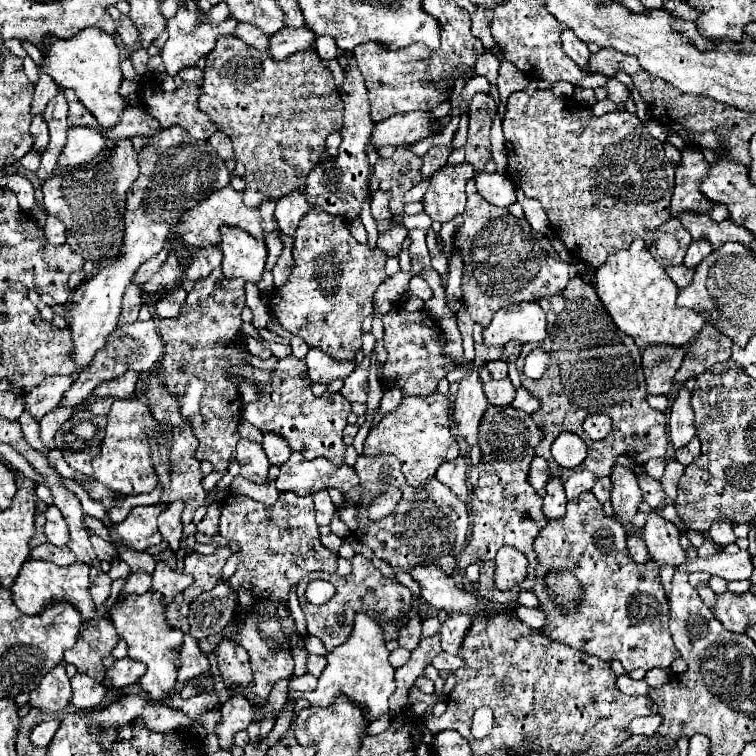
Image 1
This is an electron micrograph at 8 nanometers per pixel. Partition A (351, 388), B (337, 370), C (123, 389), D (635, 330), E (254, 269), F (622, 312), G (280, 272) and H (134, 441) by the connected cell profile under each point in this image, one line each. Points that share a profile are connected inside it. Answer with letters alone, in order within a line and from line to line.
A
B
C
D F
E
G
H

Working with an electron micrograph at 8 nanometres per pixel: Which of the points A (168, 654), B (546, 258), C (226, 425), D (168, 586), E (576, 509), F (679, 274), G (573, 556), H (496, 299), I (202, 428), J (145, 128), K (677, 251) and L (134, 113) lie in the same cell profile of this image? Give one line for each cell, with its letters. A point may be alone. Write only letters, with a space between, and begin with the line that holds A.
A
B H
C I
D
E G
F
J L
K

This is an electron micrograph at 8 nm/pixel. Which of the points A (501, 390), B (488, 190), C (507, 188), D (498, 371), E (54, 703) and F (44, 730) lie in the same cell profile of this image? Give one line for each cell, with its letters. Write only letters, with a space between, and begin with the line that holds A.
A
B C
D
E
F

